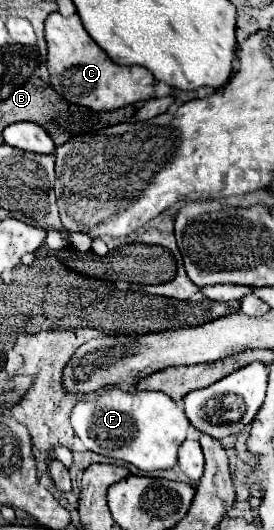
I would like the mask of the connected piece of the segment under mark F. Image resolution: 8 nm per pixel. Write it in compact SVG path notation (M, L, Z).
M109 387L87 395L71 409L71 427L83 445L99 455L131 463L145 473L177 463L177 449L187 437L189 423L181 405L159 391L121 391Z

